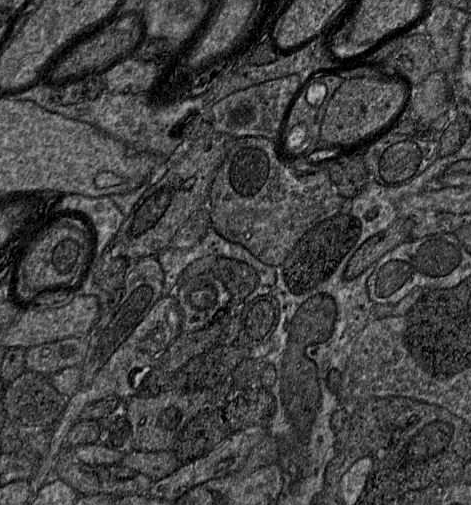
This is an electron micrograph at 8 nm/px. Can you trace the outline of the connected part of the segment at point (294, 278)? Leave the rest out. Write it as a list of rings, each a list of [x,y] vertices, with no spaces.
[[[337,214],[308,231],[282,264],[285,281],[293,293],[304,293],[327,279],[342,258],[354,246],[360,234],[360,222],[350,214]]]

